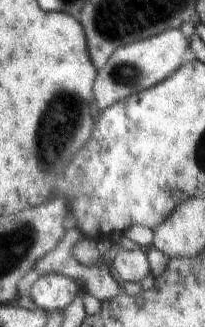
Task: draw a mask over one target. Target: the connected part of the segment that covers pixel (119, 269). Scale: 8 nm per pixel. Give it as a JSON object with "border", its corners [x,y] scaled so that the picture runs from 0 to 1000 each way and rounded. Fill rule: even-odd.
{"border":[[[663,755],[654,765],[585,761],[546,801],[561,847],[605,862],[698,859],[732,832],[712,765]]]}

